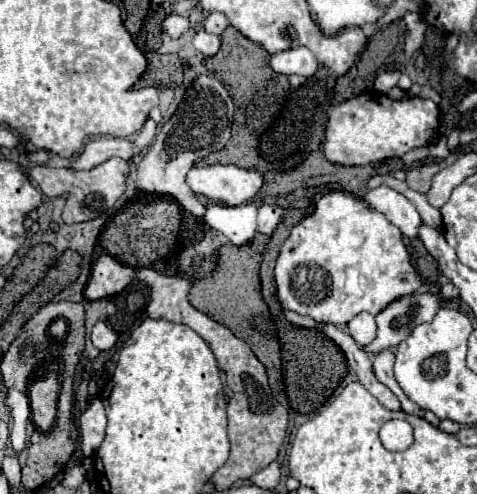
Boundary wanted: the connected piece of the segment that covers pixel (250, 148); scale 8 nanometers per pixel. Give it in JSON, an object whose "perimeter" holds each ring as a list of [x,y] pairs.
{"perimeter":[[[227,27],[221,35],[221,49],[217,55],[205,59],[207,71],[213,71],[217,77],[221,77],[225,89],[229,91],[233,103],[235,103],[235,119],[233,119],[233,135],[227,141],[227,145],[209,155],[205,161],[207,165],[237,165],[243,169],[255,169],[261,163],[257,145],[259,145],[259,133],[261,129],[267,129],[273,119],[277,117],[281,105],[285,103],[285,97],[289,93],[289,81],[285,75],[275,73],[269,67],[271,55],[255,41],[247,39],[241,31],[235,27]]]}

